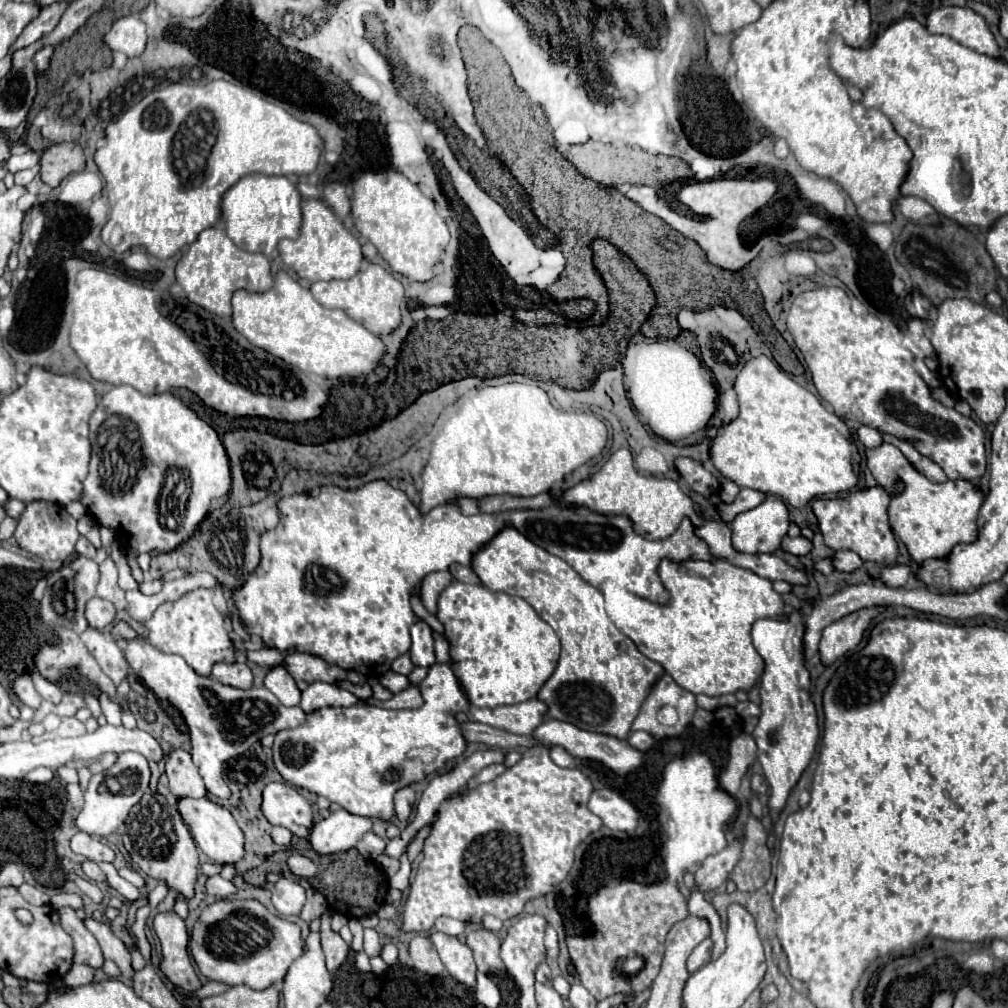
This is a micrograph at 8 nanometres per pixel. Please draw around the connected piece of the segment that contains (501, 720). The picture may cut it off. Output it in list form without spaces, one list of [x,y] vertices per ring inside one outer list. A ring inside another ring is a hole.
[[[533,698],[529,702],[521,702],[513,706],[497,706],[495,710],[471,706],[467,716],[471,722],[481,722],[493,728],[507,730],[511,734],[525,736],[531,734],[543,722],[545,710],[547,706],[541,700]]]

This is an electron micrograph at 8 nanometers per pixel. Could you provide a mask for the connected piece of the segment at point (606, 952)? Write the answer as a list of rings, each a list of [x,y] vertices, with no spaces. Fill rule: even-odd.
[[[617,880],[599,888],[589,898],[589,920],[595,926],[591,936],[567,936],[567,948],[571,954],[571,962],[579,974],[581,984],[597,998],[603,1000],[613,994],[639,996],[651,988],[653,978],[659,972],[663,952],[665,952],[665,936],[675,922],[681,922],[689,916],[687,900],[681,894],[677,882],[661,882],[661,884],[637,884],[633,880]],[[641,956],[645,966],[625,978],[617,970],[617,960]]]

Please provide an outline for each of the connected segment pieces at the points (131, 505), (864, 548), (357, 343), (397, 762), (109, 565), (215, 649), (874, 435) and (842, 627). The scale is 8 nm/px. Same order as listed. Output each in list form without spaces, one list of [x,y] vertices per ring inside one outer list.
[[[112,384],[108,392],[103,395],[97,395],[97,410],[91,416],[89,422],[89,440],[91,440],[91,464],[89,464],[89,474],[83,482],[83,506],[87,508],[87,512],[101,524],[107,528],[113,528],[119,536],[115,536],[121,546],[127,546],[127,556],[133,562],[133,556],[139,552],[171,552],[175,550],[179,544],[183,544],[185,540],[189,540],[193,536],[193,530],[199,526],[201,518],[205,518],[211,500],[213,498],[227,498],[229,494],[229,486],[231,486],[231,472],[229,472],[229,458],[225,454],[225,448],[217,436],[217,432],[189,406],[185,406],[177,396],[173,396],[171,392],[157,392],[157,394],[141,394],[139,390],[135,390],[133,386],[115,386]]]
[[[883,486],[851,490],[845,498],[817,498],[811,502],[813,514],[817,516],[819,530],[825,544],[833,550],[853,550],[861,560],[871,560],[879,564],[893,564],[897,558],[897,542],[887,520],[887,508],[891,502],[891,492]]]
[[[283,270],[275,274],[273,286],[267,292],[235,290],[231,306],[235,330],[253,342],[253,346],[317,376],[357,378],[373,370],[385,352],[383,342],[375,334],[351,320],[343,310],[323,308],[307,288]]]
[[[449,664],[429,666],[425,682],[419,686],[425,704],[417,710],[385,710],[379,706],[351,706],[351,708],[321,708],[309,714],[305,726],[281,730],[273,742],[273,762],[285,782],[305,788],[317,796],[325,796],[351,814],[383,818],[393,816],[393,794],[411,782],[423,780],[425,774],[439,770],[447,760],[457,758],[465,750],[465,738],[457,726],[455,712],[469,708],[457,678]]]
[[[107,558],[101,564],[101,580],[97,586],[97,596],[113,602],[117,606],[117,610],[119,610],[119,602],[125,602],[123,590],[117,586],[117,568],[115,568],[111,558]]]
[[[197,588],[187,592],[177,602],[163,604],[157,608],[151,620],[145,622],[147,640],[157,646],[161,652],[179,654],[185,662],[201,676],[209,676],[215,662],[233,662],[233,644],[229,640],[229,632],[225,628],[223,614],[213,604],[213,588]]]
[[[859,426],[857,428],[857,438],[863,446],[867,448],[873,448],[873,446],[879,446],[883,440],[879,436],[879,432],[875,428],[869,428],[869,426]]]
[[[871,608],[871,610],[857,610],[833,624],[829,624],[823,630],[821,642],[819,642],[819,654],[821,664],[831,666],[839,656],[849,652],[849,648],[855,648],[861,642],[861,636],[865,628],[869,626],[871,618],[877,616],[883,608]]]

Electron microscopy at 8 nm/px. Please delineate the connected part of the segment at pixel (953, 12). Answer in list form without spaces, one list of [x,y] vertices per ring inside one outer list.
[[[937,6],[927,14],[927,30],[943,34],[975,52],[999,58],[999,46],[981,14],[961,6]]]

